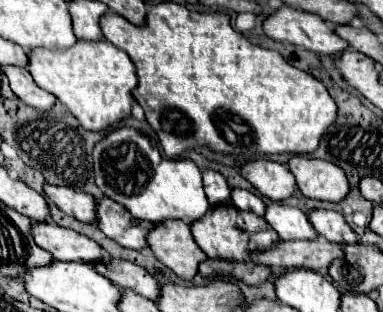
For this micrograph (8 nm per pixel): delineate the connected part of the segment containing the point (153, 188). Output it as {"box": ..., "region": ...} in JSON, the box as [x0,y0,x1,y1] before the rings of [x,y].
{"box":[92,126,210,224],"region":[[[118,126],[96,142],[92,152],[94,182],[104,196],[122,204],[134,218],[158,224],[168,218],[192,224],[210,208],[202,188],[202,172],[190,158],[168,158],[158,144],[132,126]]]}

